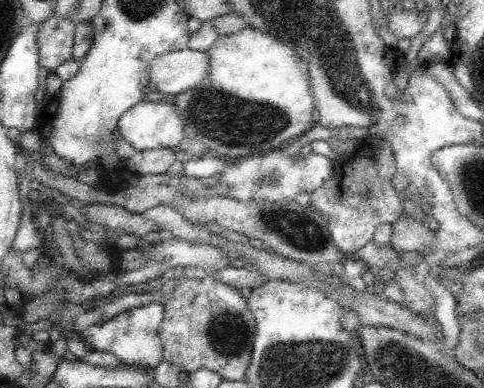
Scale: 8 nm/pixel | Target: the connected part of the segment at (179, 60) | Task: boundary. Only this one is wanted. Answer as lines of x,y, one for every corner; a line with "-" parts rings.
187,48
162,53
149,65
147,84
161,93
183,93
197,87
209,73
207,52

